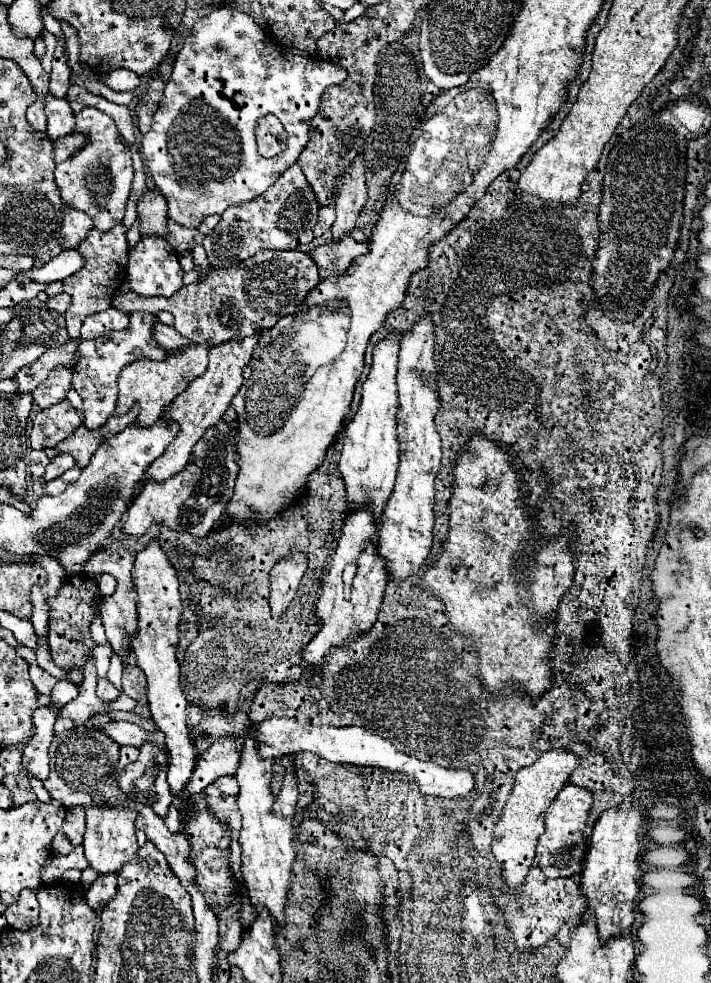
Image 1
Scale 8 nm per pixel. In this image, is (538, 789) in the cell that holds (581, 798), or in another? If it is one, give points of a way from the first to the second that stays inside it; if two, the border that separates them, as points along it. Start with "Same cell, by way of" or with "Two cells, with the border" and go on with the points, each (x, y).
Two cells, with the border (534, 865), (536, 845), (540, 835), (545, 831), (544, 819), (546, 809), (556, 799), (558, 793), (569, 784)

